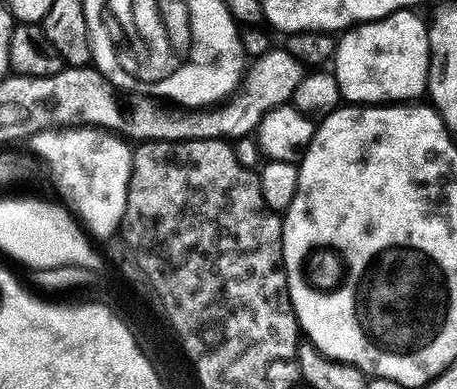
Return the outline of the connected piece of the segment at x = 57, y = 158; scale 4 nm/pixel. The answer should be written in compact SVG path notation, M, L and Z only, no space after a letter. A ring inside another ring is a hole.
M64 127L61 129L46 129L35 133L29 139L30 152L41 160L48 169L51 168L51 177L55 180L55 189L60 193L62 204L71 211L81 222L82 228L92 238L116 236L117 230L123 224L125 203L129 191L131 178L132 146L124 138L108 133L105 129L90 127Z

